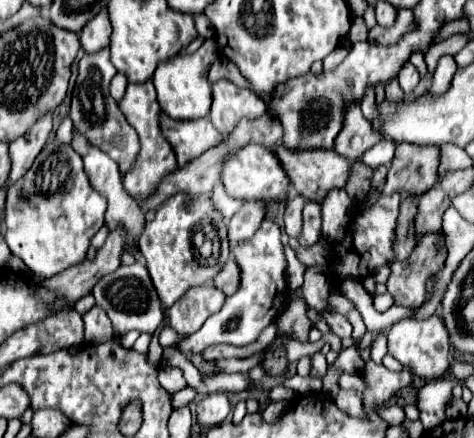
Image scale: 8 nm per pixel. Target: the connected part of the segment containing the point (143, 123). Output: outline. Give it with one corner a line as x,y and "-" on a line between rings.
144,81
144,85
132,85
130,83
126,87
126,93
124,93
124,97
120,99
118,105
120,105
122,113
126,115
128,123
136,129
136,133
140,137
140,143
142,143
142,149
140,149
138,159
136,159
136,167
126,175
124,189
132,197
144,199
156,189
156,185
160,183
160,179
168,171
176,169
176,157
174,157
174,151
172,151
170,143
160,135
160,127
158,127
158,111
160,111
160,107
158,107
158,101
156,101
156,91
154,91
152,81

